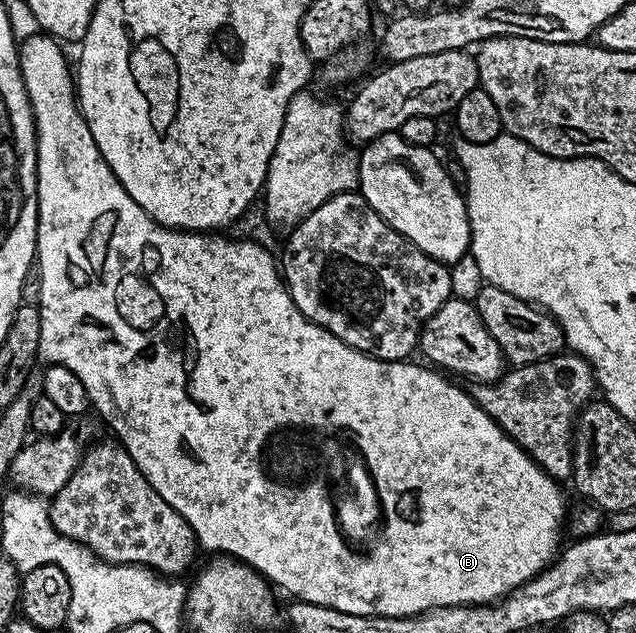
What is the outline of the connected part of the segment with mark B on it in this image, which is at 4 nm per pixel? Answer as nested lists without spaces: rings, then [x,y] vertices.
[[[41,31],[19,45],[21,74],[37,128],[35,267],[41,273],[41,338],[37,356],[42,362],[62,365],[79,375],[90,406],[97,408],[96,416],[113,428],[112,436],[135,459],[147,483],[183,515],[197,537],[198,546],[202,550],[210,549],[210,554],[233,557],[250,565],[270,585],[278,590],[286,589],[297,601],[364,617],[414,617],[416,613],[448,605],[496,603],[552,565],[562,544],[561,529],[563,533],[567,521],[562,486],[552,481],[474,403],[466,390],[464,393],[459,386],[452,385],[450,378],[436,368],[409,365],[413,363],[408,360],[380,361],[311,323],[295,307],[278,258],[276,261],[263,246],[253,241],[232,241],[213,231],[169,229],[151,219],[127,195],[123,183],[119,183],[103,159],[77,103],[71,61],[61,49],[64,49],[62,42]]]

